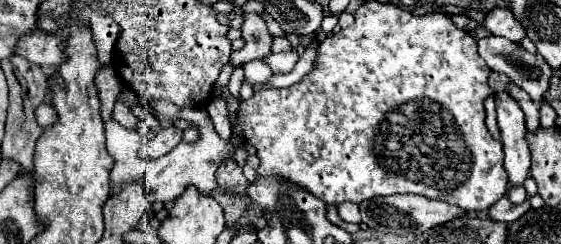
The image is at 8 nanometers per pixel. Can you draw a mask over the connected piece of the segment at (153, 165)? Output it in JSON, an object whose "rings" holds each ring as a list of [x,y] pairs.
{"rings":[[[155,99],[151,101],[151,107],[155,111],[155,117],[159,119],[161,127],[173,127],[173,119],[187,119],[187,121],[195,121],[199,125],[199,133],[201,133],[201,139],[197,143],[179,143],[173,151],[169,151],[167,155],[159,157],[159,159],[151,159],[147,161],[147,167],[145,167],[145,173],[143,173],[143,185],[147,189],[147,197],[149,201],[161,201],[161,203],[167,203],[167,201],[175,201],[183,189],[187,185],[197,185],[199,191],[203,193],[211,193],[213,189],[215,191],[223,191],[223,193],[229,193],[225,187],[221,187],[217,181],[215,181],[215,169],[221,161],[227,159],[229,155],[229,147],[231,143],[229,141],[223,141],[219,139],[219,135],[215,133],[205,109],[191,109],[191,107],[175,107],[175,103],[169,103],[165,99]]]}

